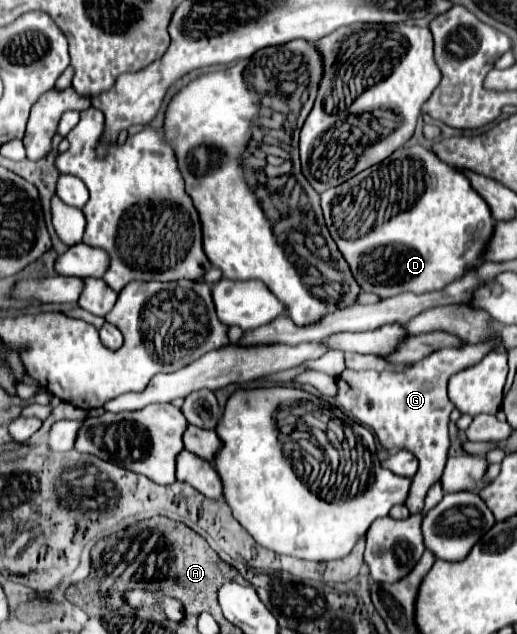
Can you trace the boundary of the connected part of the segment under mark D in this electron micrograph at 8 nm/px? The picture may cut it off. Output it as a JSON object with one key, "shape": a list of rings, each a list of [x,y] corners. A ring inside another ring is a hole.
{"shape":[[[423,146],[399,148],[381,164],[375,164],[341,186],[323,192],[321,208],[331,238],[349,264],[357,284],[363,292],[373,292],[379,298],[389,298],[399,292],[423,294],[445,288],[461,278],[471,266],[477,266],[495,224],[491,210],[471,188],[469,180]],[[363,256],[369,256],[369,262],[363,262]]]}

